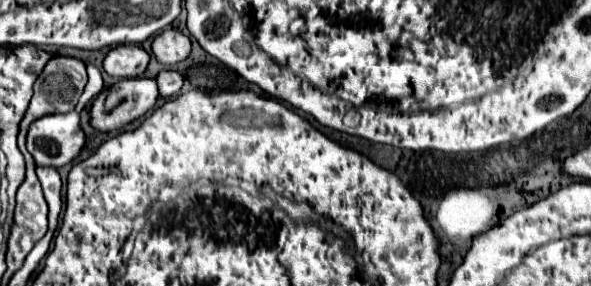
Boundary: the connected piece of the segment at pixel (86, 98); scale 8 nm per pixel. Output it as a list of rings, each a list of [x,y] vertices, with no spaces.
[[[88,65],[88,82],[75,107],[76,112],[80,113],[84,110],[92,101],[92,97],[96,97],[102,91],[103,83],[102,75],[100,75],[100,69],[96,69],[94,65]]]

